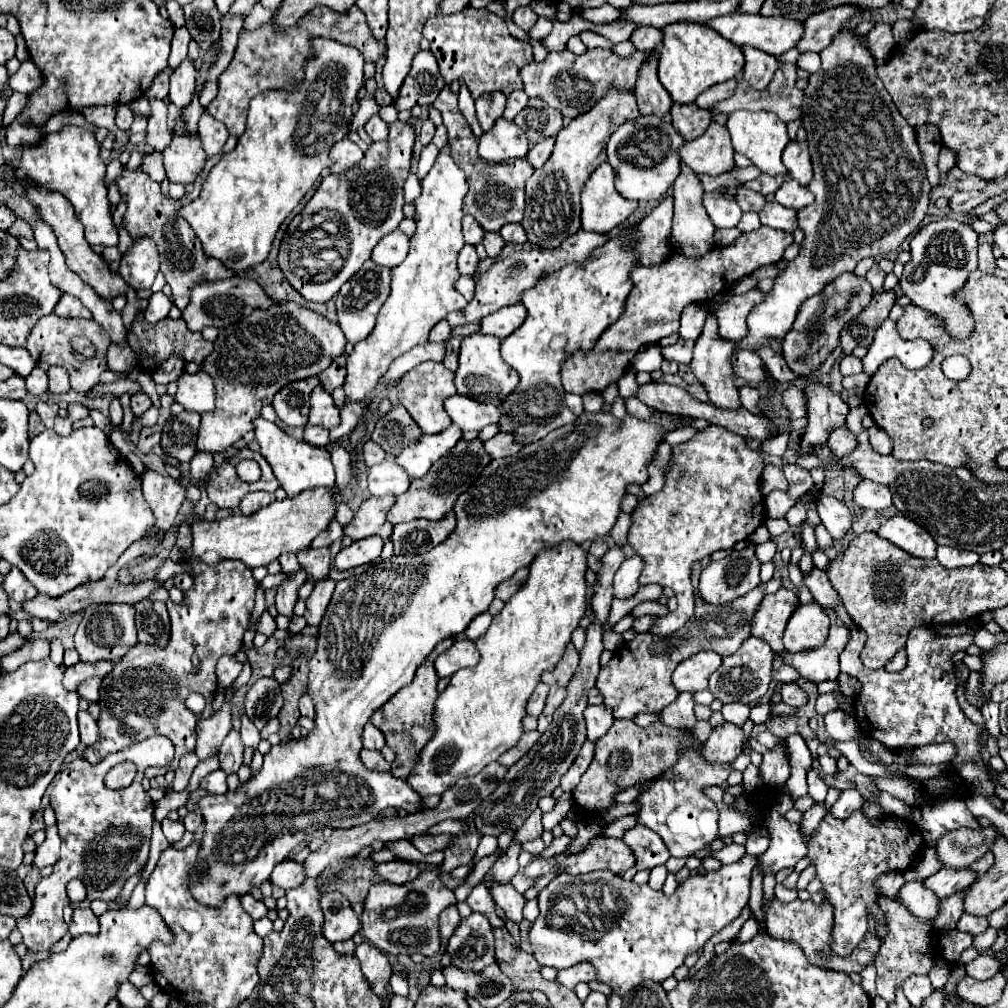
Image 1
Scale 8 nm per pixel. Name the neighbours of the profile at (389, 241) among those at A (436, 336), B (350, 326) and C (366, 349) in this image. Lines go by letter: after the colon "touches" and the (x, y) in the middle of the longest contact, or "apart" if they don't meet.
A: apart
B: touches (380, 265)
C: touches (406, 256)

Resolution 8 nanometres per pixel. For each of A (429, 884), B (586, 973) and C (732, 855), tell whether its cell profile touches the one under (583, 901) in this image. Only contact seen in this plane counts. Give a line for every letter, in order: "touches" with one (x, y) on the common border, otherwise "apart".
A: apart
B: touches (580, 962)
C: touches (735, 861)

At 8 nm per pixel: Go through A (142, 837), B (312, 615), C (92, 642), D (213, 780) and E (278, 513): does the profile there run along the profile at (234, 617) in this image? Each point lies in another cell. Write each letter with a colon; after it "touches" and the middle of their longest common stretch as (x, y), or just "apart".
A: touches (132, 744)
B: apart
C: touches (125, 653)
D: apart
E: touches (222, 561)

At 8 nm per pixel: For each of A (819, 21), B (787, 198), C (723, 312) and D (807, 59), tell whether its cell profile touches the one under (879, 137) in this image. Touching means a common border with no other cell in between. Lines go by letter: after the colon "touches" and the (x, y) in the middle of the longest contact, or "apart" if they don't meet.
A: touches (832, 40)
B: touches (812, 202)
C: touches (746, 318)
D: touches (820, 65)

